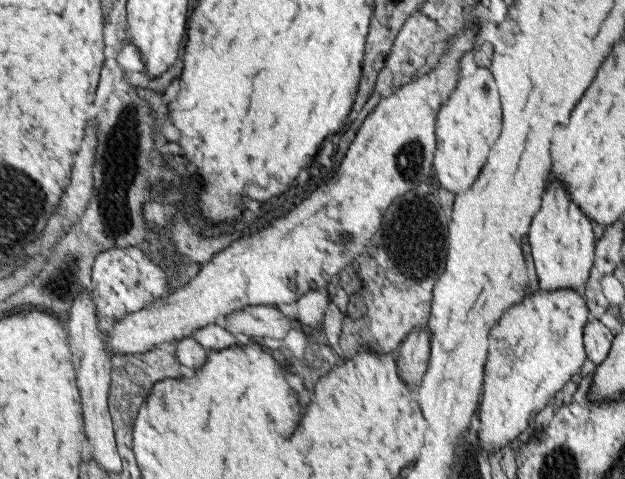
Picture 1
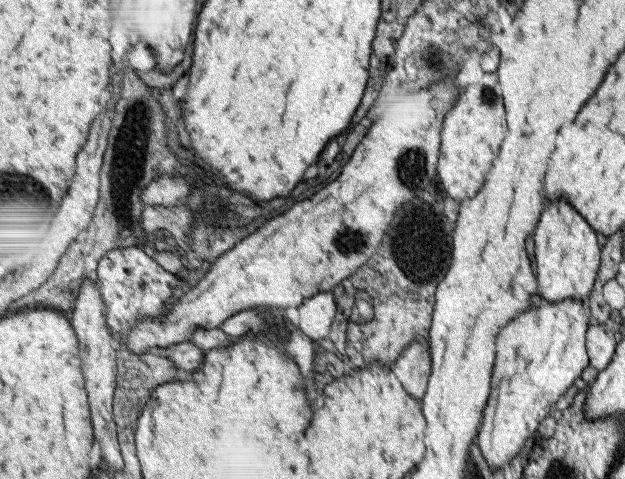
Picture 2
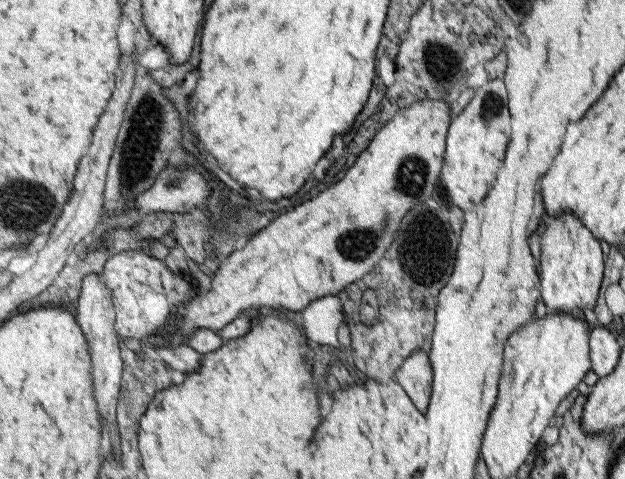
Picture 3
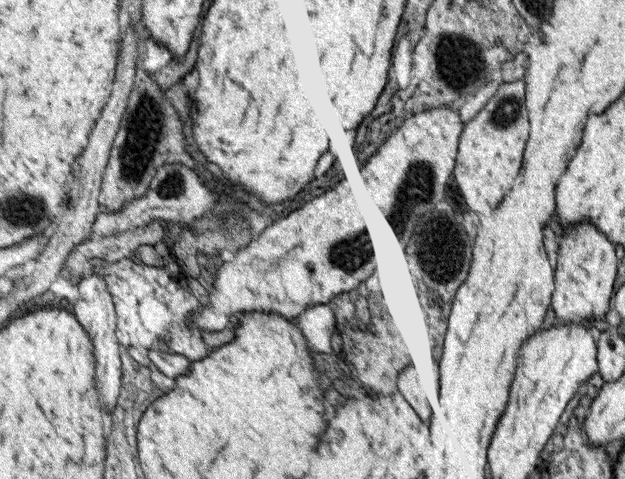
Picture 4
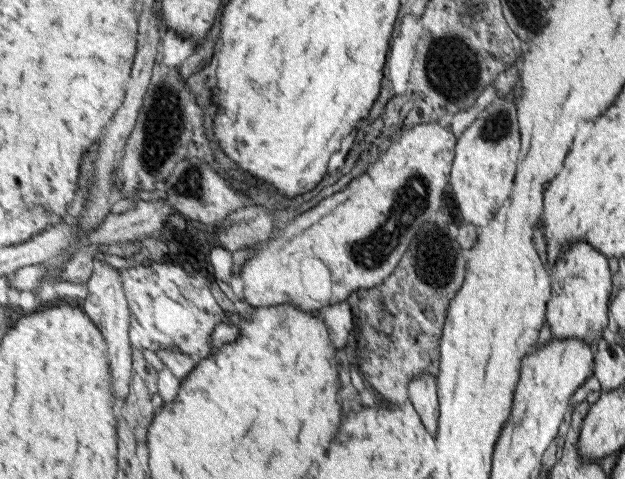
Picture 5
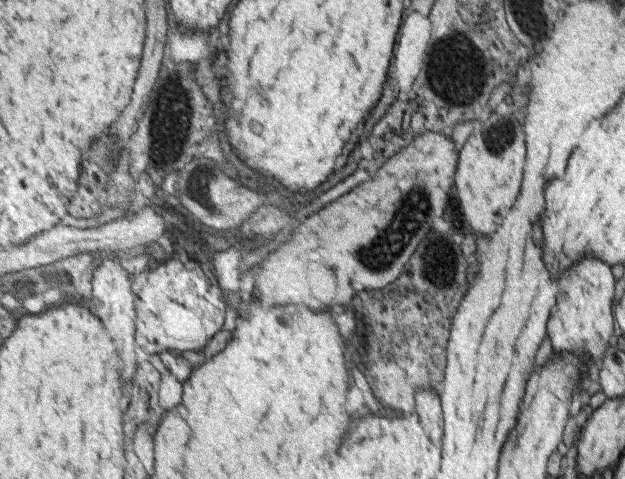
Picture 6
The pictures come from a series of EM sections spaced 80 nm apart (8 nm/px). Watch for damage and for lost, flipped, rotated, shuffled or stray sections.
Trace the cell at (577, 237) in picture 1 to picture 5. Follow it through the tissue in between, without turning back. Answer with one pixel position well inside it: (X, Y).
(581, 279)

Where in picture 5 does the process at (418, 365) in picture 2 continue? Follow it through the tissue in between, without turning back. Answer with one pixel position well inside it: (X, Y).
(422, 395)

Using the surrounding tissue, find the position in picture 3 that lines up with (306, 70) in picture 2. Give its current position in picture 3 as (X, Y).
(306, 70)

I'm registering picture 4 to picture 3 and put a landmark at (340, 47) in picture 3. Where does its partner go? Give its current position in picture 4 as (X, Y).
(350, 43)

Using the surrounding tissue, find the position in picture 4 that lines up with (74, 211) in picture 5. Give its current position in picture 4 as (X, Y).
(66, 214)

